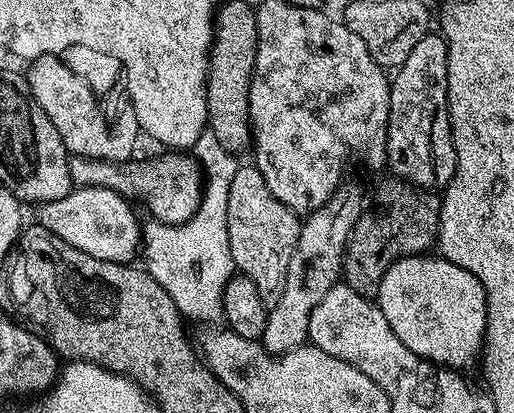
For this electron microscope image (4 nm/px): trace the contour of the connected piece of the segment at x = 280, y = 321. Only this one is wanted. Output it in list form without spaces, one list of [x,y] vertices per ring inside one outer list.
[[[346,184],[335,190],[334,195],[318,210],[305,217],[292,260],[288,260],[288,276],[282,299],[266,315],[266,327],[260,341],[269,354],[287,354],[297,346],[307,345],[312,308],[316,308],[316,304],[328,296],[333,286],[339,285],[346,241],[350,239],[352,228],[363,209],[361,192]]]

